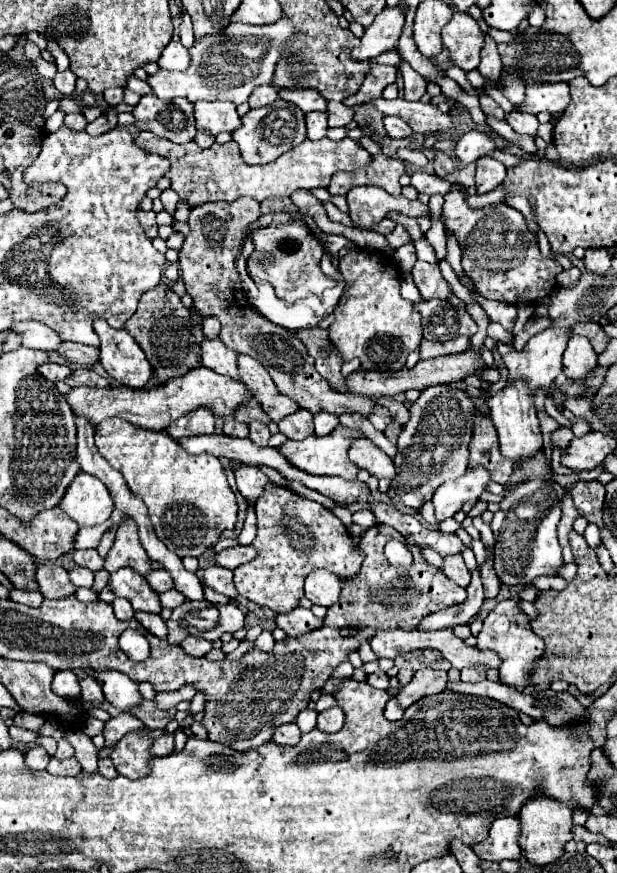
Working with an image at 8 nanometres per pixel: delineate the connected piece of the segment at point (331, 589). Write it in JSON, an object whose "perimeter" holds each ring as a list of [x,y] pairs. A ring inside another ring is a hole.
{"perimeter":[[[316,569],[314,573],[310,573],[306,577],[304,593],[306,593],[306,597],[314,605],[330,607],[330,605],[334,605],[338,601],[340,585],[342,585],[342,579],[340,577],[336,577],[328,569]]]}

